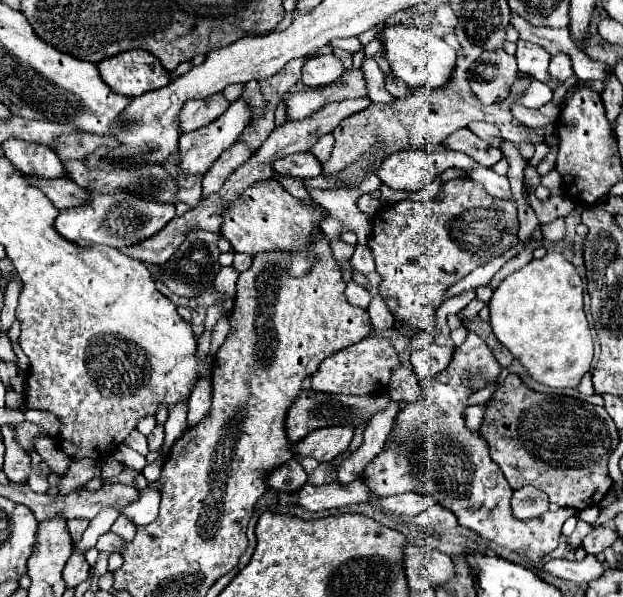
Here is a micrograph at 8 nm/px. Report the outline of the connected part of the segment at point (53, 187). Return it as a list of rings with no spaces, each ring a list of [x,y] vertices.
[[[23,175],[31,185],[35,185],[37,189],[41,189],[51,203],[57,209],[69,209],[75,205],[81,205],[89,199],[89,193],[83,191],[79,185],[75,185],[73,181],[65,181],[65,179],[39,179],[35,175]]]

